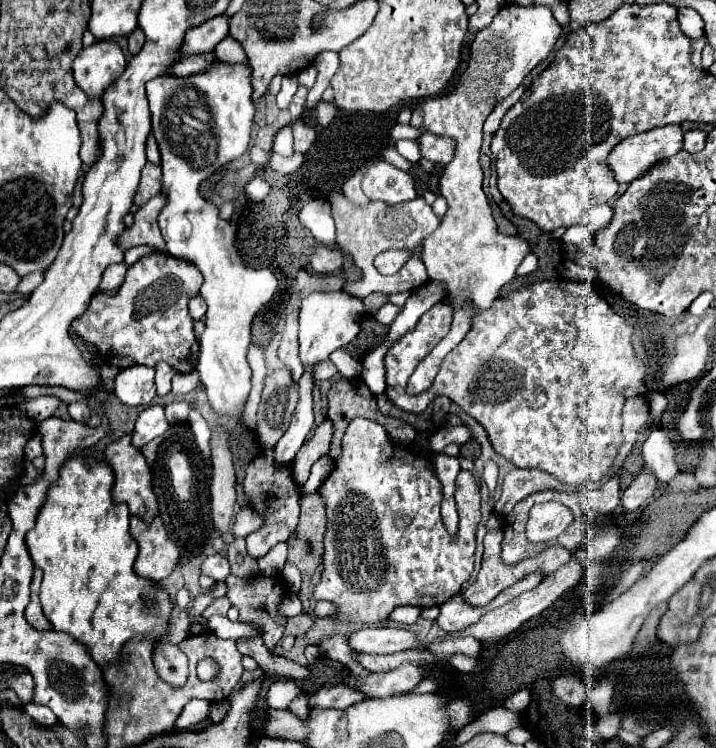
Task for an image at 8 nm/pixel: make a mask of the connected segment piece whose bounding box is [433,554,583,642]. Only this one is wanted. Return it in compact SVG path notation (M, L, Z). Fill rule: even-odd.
M573 554L571 560L569 560L565 566L561 566L557 572L545 576L545 578L541 580L541 584L539 584L535 590L523 592L519 598L511 600L509 604L505 604L505 606L501 606L501 608L497 608L497 610L493 610L493 612L487 612L485 616L481 616L481 620L479 620L477 624L471 624L469 628L463 628L461 632L451 632L451 634L447 634L445 638L437 638L437 640L433 640L433 642L443 642L443 640L447 640L447 638L463 638L463 636L471 636L471 638L475 638L475 640L479 640L479 642L505 638L505 636L509 636L511 632L515 632L523 622L531 620L533 616L539 616L543 610L547 610L559 596L563 596L567 590L571 590L571 588L581 580L581 576L583 576L583 562L579 560L577 554Z

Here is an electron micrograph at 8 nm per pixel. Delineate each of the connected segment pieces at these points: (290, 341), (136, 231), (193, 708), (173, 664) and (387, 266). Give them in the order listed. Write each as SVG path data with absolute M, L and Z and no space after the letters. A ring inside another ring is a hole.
M293 312L287 318L283 340L279 344L279 358L289 368L291 376L293 376L293 382L297 382L303 374L303 366L299 362L297 350L299 350L299 344L297 344L297 312Z
M159 192L145 206L137 210L135 224L127 228L119 238L119 244L123 250L129 250L131 246L139 246L139 244L149 244L165 252L165 242L161 238L161 230L157 228L157 216L161 214L163 206L165 206L165 194Z
M189 700L189 704L185 704L181 716L177 718L177 732L185 732L191 730L191 726L203 722L205 718L209 718L209 710L211 710L211 702L209 700Z
M163 642L155 648L153 654L155 668L161 676L163 682L169 686L181 686L189 678L189 666L187 666L187 656L179 650L179 646L173 646L169 642Z
M391 250L391 252L383 252L375 258L375 266L381 274L395 274L401 264L405 264L407 260L407 254L405 252L399 252L399 250Z

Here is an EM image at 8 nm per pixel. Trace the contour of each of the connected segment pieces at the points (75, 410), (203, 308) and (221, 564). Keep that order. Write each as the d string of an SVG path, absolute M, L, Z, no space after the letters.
M85 400L73 402L73 404L69 404L69 414L71 414L71 418L77 420L77 422L87 422L87 418L89 418L89 414L91 414L91 408L89 408L89 404L87 404Z
M195 296L189 300L189 314L193 320L201 320L205 316L205 312L207 312L207 304L201 296Z
M211 554L203 560L201 564L201 572L209 578L213 578L215 582L225 582L225 578L231 574L229 572L229 562L221 556L221 554Z

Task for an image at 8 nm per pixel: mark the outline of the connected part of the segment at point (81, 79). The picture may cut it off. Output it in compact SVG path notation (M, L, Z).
M111 40L93 42L89 48L83 48L73 62L75 82L91 98L101 98L125 68L127 62L121 46Z

